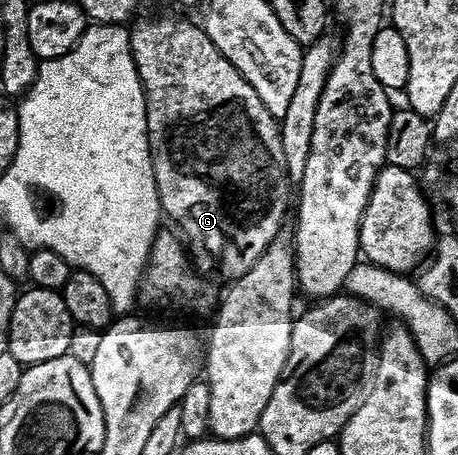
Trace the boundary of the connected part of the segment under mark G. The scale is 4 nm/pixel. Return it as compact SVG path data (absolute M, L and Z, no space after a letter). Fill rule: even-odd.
M155 16L152 20L143 20L136 28L130 29L131 53L133 62L137 66L137 74L141 78L143 93L147 99L147 141L151 147L151 161L153 162L153 178L155 189L159 195L159 206L164 217L167 216L176 224L178 235L185 241L190 255L200 265L212 260L215 268L224 276L227 282L243 276L261 258L261 254L274 242L276 236L284 231L283 219L288 219L289 209L293 204L293 181L287 177L285 166L285 150L281 150L281 134L276 117L265 110L265 102L257 98L257 90L249 86L249 82L228 60L213 46L209 34L203 31L198 23L190 24L187 20L178 20L175 16Z

